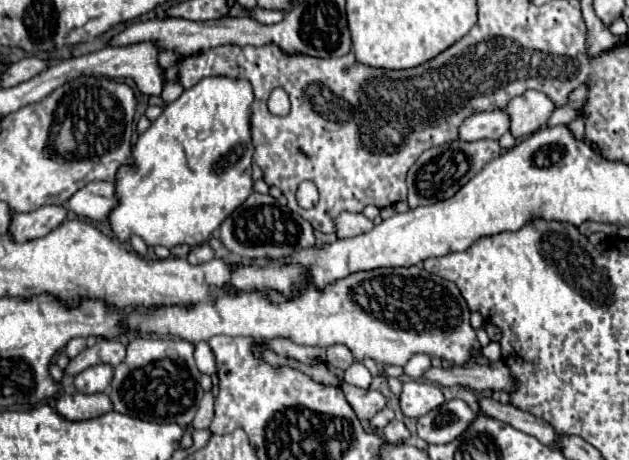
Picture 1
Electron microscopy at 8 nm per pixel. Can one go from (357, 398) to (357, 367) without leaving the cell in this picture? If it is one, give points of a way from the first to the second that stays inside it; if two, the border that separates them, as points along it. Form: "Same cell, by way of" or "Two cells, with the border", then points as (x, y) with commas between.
Two cells, with the border (343, 381), (347, 382), (348, 384), (351, 384), (352, 386), (363, 388), (364, 390), (370, 389)

